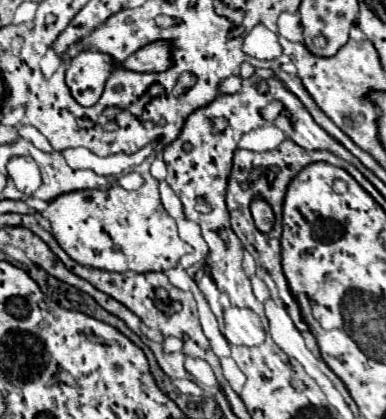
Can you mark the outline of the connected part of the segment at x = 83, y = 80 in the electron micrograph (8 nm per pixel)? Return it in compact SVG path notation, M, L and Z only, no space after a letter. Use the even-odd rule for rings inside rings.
M83 51L67 67L67 87L79 105L91 107L99 101L107 81L107 55Z

